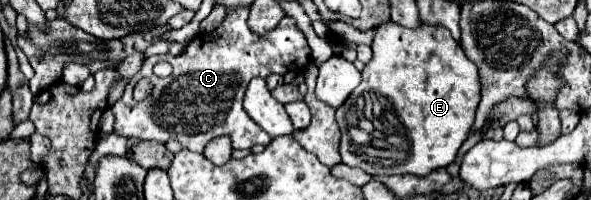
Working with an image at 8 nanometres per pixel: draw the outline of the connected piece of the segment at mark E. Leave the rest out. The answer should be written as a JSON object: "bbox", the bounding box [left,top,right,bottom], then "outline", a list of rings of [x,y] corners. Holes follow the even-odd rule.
{"bbox":[337,22,481,178],"outline":[[[393,22],[381,24],[375,28],[371,48],[373,58],[363,68],[361,84],[351,92],[345,104],[337,108],[343,164],[357,166],[371,176],[413,174],[419,178],[453,164],[473,128],[481,98],[477,66],[469,62],[445,28],[429,28],[429,24],[413,30]],[[369,92],[381,94],[391,102],[391,128],[387,134],[377,130],[371,130],[367,136],[361,130],[353,134],[355,122],[347,118],[347,114],[357,98]]]}

